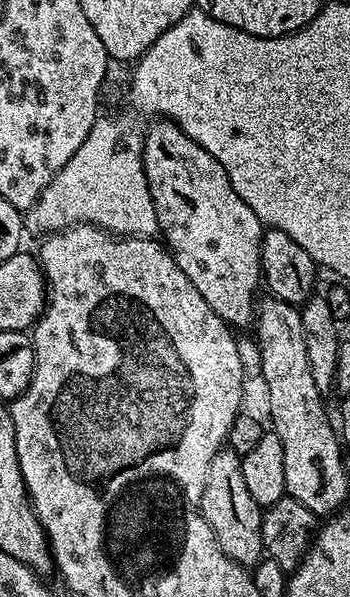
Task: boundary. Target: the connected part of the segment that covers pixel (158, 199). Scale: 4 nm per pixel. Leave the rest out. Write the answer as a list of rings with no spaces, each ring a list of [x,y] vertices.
[[[153,121],[143,135],[143,154],[141,160],[145,166],[145,180],[151,193],[151,201],[155,209],[157,226],[168,250],[173,253],[173,260],[187,273],[187,281],[199,289],[203,301],[215,309],[217,316],[230,328],[245,327],[254,322],[255,300],[258,298],[257,286],[263,283],[261,274],[261,236],[263,224],[255,212],[249,208],[247,201],[235,193],[229,175],[199,145],[172,121]]]

